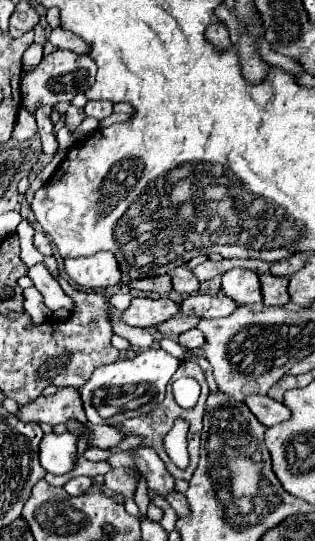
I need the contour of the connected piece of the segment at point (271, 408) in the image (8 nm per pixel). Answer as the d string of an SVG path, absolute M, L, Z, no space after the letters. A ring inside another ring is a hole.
M250 395L244 399L244 403L264 427L274 427L276 423L288 421L292 415L284 403L274 401L268 395Z

